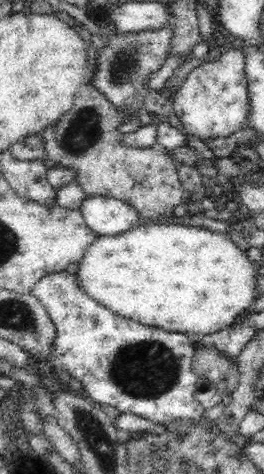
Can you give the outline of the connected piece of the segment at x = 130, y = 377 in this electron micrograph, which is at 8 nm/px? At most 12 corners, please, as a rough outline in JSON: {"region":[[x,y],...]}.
{"region":[[47,274],[44,362],[82,395],[164,426],[195,420],[195,344]]}

